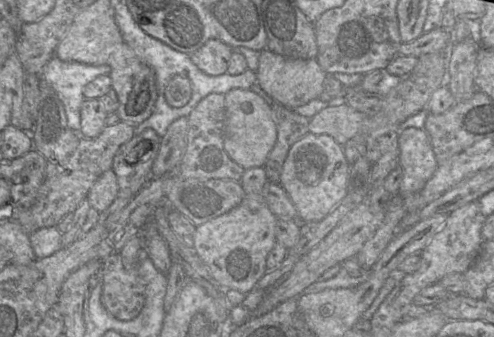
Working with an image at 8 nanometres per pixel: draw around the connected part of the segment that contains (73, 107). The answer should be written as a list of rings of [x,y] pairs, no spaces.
[[[53,57],[40,74],[42,83],[51,86],[62,101],[69,128],[81,136],[81,105],[85,100],[83,88],[99,75],[109,75],[109,65],[89,65],[62,61]]]

